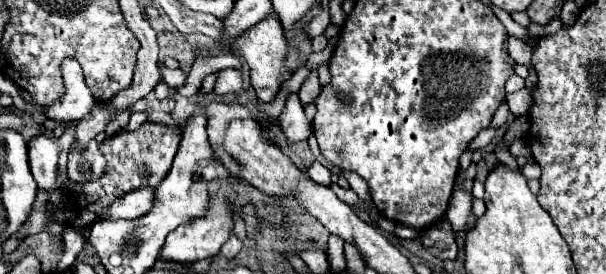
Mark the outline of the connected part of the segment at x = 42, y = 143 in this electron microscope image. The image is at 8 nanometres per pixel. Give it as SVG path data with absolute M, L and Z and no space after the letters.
M66 129L64 135L58 139L50 139L46 135L40 135L28 143L30 171L34 175L34 181L38 183L38 189L42 189L42 191L54 191L56 189L58 155L62 151L70 149L72 131L74 129Z

